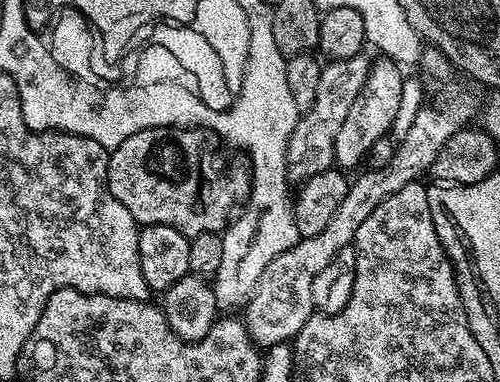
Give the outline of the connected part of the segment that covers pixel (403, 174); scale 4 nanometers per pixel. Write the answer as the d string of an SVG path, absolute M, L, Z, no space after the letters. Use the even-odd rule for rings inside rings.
M450 92L439 104L427 103L412 122L411 129L397 143L394 157L383 169L362 170L355 180L349 181L346 197L340 206L336 206L336 214L332 222L320 234L304 236L299 239L295 248L289 248L284 254L272 258L268 262L268 270L260 278L260 282L250 293L250 299L244 305L244 323L246 333L259 349L268 350L273 344L285 344L293 341L298 332L309 324L316 309L312 302L312 278L332 262L332 258L341 248L353 245L356 230L360 230L360 222L384 202L396 190L415 183L418 176L429 173L434 165L436 154L444 150L444 142L452 138L461 128L467 127L474 116L474 96L470 92Z

